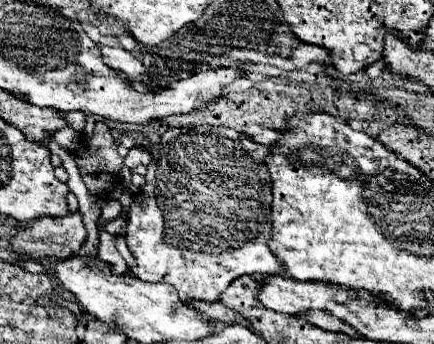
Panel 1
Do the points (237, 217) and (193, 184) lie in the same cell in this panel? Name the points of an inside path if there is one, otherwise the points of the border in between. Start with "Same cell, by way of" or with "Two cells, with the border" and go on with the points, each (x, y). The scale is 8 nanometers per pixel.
Same cell, by way of (215, 199)

